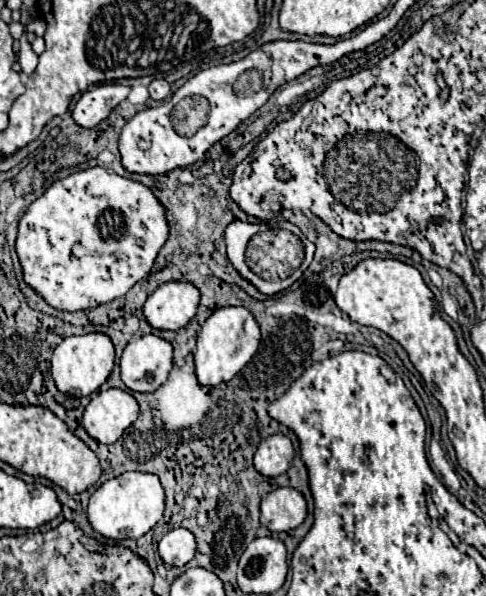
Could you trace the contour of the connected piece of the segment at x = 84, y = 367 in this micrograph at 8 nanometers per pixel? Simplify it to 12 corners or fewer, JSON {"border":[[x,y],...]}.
{"border":[[105,333],[65,337],[51,375],[61,393],[87,397],[115,365]]}

